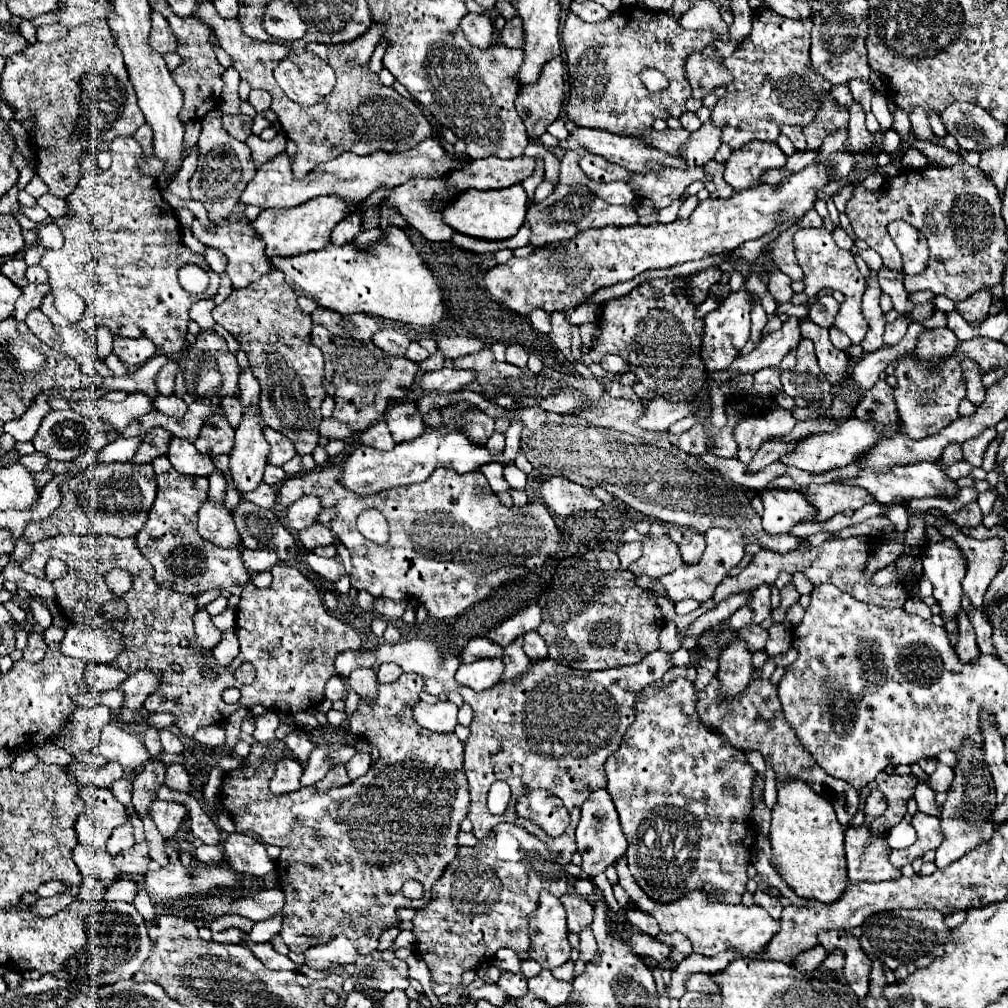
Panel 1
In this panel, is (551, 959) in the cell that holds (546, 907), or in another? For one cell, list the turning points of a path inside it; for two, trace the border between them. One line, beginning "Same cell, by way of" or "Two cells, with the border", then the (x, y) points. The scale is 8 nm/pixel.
Same cell, by way of (543, 924), (549, 943)

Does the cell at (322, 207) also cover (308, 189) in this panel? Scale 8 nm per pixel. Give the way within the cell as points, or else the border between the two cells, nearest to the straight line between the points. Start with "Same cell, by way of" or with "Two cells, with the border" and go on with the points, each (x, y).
Two cells, with the border (263, 210), (288, 210), (313, 201), (318, 197), (339, 197), (342, 198), (342, 201), (345, 201), (346, 209), (349, 209), (350, 214)

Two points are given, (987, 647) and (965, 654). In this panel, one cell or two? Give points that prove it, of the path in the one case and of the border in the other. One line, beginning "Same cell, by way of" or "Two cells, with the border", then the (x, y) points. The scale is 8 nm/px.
Two cells, with the border (969, 612), (968, 617), (971, 621), (971, 624), (974, 626), (976, 632), (976, 641), (979, 645), (979, 650), (982, 653)

